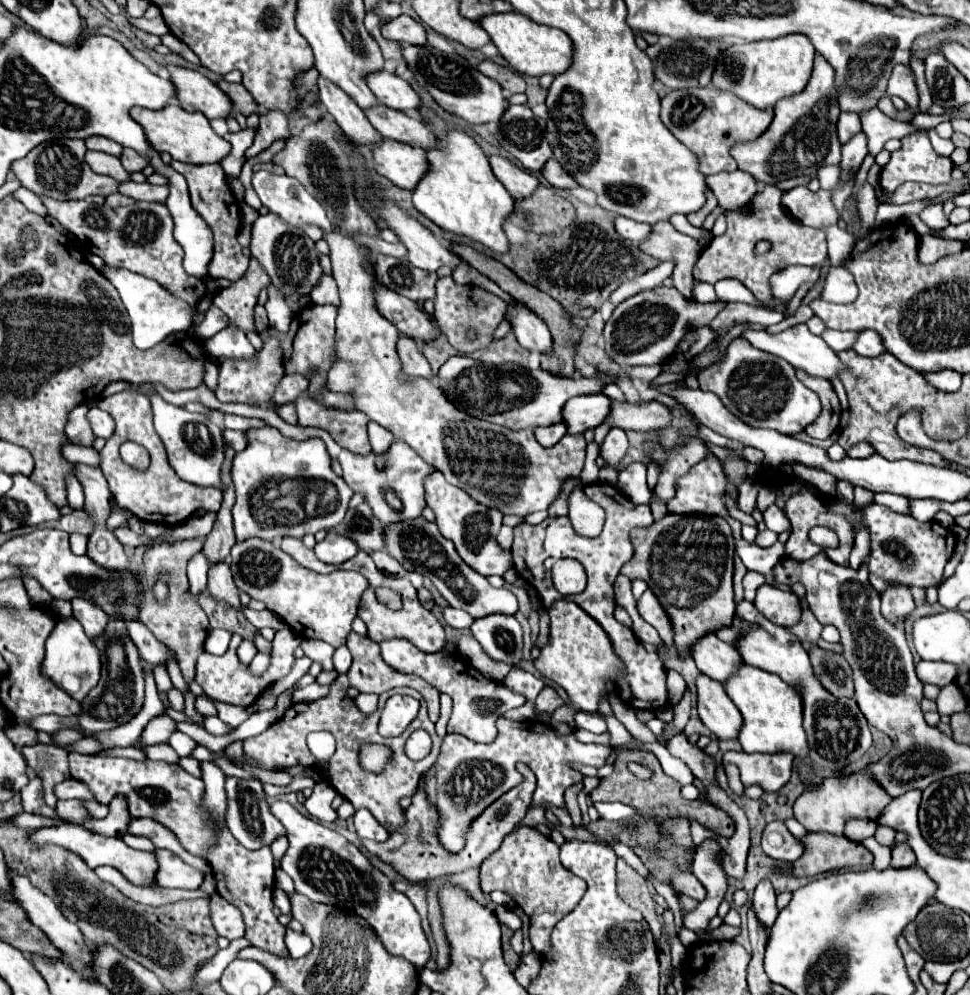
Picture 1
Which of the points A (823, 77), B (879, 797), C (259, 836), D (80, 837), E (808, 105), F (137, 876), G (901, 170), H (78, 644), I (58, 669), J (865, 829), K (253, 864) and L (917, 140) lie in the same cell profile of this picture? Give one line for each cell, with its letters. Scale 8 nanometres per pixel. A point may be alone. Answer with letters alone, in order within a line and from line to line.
A E
B
C
D F
G L
H I
J
K

